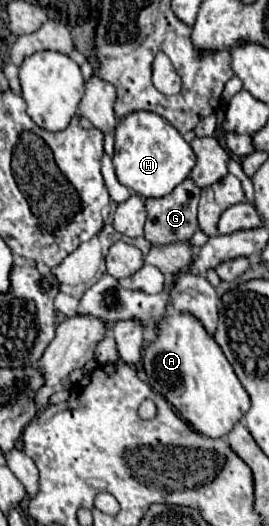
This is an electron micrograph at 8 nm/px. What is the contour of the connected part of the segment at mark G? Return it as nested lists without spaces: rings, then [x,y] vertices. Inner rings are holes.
[[[190,177],[186,181],[182,181],[168,197],[148,199],[146,201],[148,217],[146,217],[146,227],[144,227],[146,235],[144,237],[152,245],[170,245],[172,241],[188,241],[198,231],[198,223],[196,223],[198,201],[200,201],[200,189],[192,183]]]

